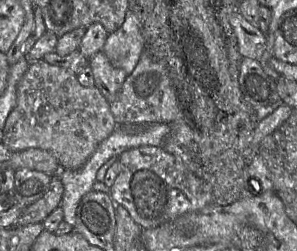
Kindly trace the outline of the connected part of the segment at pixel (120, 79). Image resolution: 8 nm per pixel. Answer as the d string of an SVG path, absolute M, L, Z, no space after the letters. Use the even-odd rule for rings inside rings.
M103 51L88 59L88 66L93 72L94 86L109 103L114 102L127 77L126 72L114 67Z

